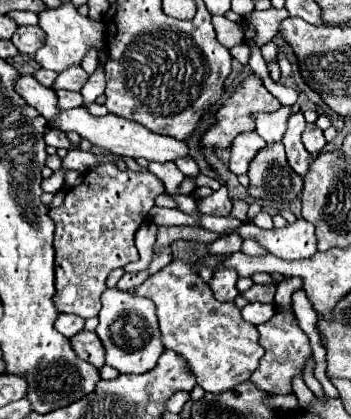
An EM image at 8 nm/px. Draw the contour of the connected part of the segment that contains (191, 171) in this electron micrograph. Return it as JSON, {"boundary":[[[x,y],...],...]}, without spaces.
{"boundary":[[[178,158],[174,164],[184,172],[184,176],[198,176],[200,174],[200,168],[192,158]]]}

